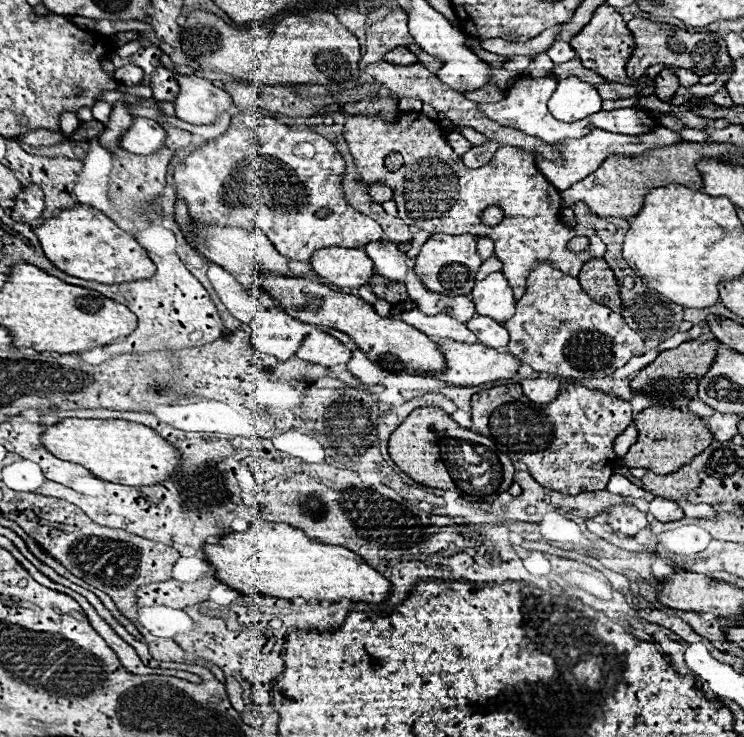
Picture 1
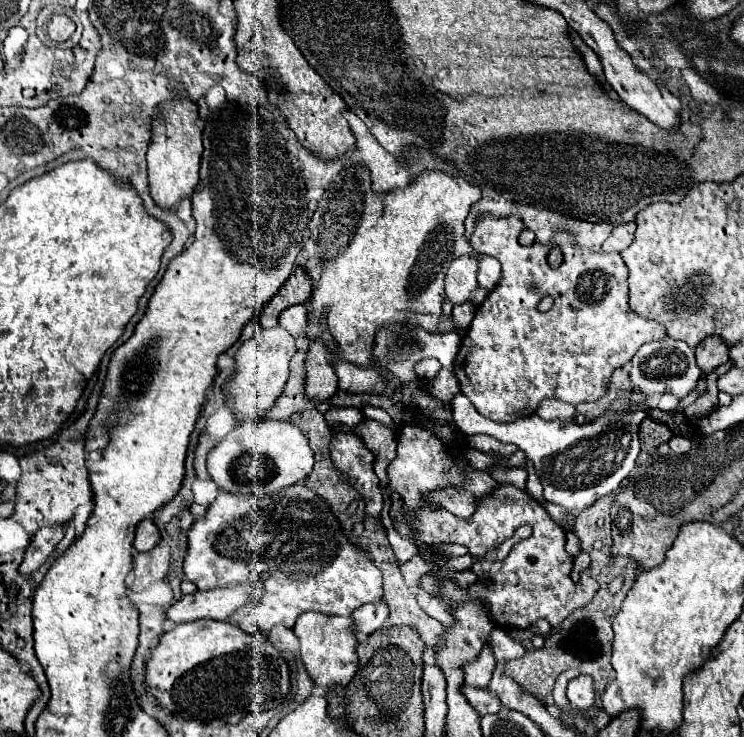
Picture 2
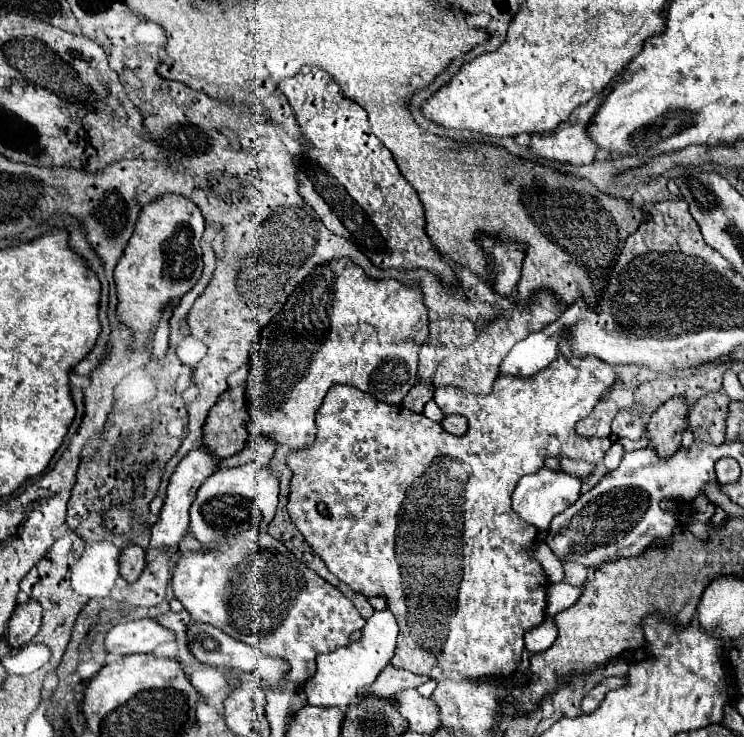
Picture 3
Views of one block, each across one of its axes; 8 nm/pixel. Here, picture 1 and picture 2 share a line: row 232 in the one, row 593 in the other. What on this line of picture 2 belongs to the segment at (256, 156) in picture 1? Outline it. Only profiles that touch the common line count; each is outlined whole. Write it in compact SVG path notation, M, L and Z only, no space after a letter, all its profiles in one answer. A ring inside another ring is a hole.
M292 484L266 496L220 490L216 500L208 506L206 516L194 522L188 536L190 542L184 558L184 576L200 590L224 588L246 580L260 580L264 584L262 600L246 604L230 618L230 622L242 626L246 632L252 632L252 628L268 632L276 624L292 628L296 618L308 610L352 616L356 608L380 600L384 594L382 572L372 564L370 554L348 540L330 504L306 484Z

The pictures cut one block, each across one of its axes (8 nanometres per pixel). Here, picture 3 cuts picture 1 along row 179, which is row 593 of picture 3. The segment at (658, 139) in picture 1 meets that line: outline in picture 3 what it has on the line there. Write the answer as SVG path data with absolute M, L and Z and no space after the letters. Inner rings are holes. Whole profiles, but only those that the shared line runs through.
M564 582L550 584L546 590L546 616L556 616L558 612L570 608L584 594L584 586L570 586Z

